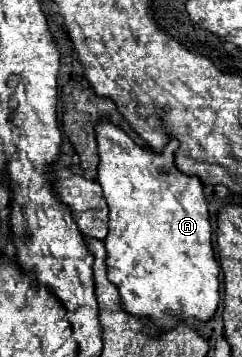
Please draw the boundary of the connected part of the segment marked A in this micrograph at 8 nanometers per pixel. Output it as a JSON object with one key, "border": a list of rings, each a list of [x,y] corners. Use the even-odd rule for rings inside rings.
{"border":[[[102,119],[96,125],[96,143],[98,143],[98,183],[104,189],[104,197],[110,209],[110,223],[108,223],[108,235],[104,239],[106,243],[106,251],[108,251],[108,279],[118,287],[120,291],[120,299],[122,299],[122,307],[124,311],[138,315],[138,317],[150,317],[152,319],[152,331],[162,331],[168,327],[174,327],[178,321],[186,321],[186,319],[198,319],[198,321],[208,321],[212,319],[216,307],[220,301],[220,267],[216,263],[214,251],[212,251],[212,227],[210,227],[210,219],[208,219],[208,203],[204,197],[204,185],[196,175],[184,175],[176,169],[174,165],[174,153],[178,149],[178,141],[170,139],[162,151],[154,151],[150,147],[142,147],[138,143],[132,141],[132,137],[128,133],[124,133],[118,125]]]}

